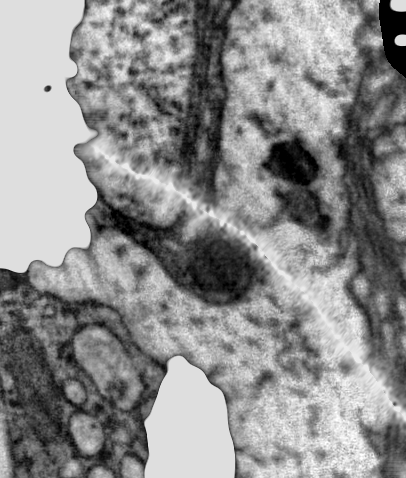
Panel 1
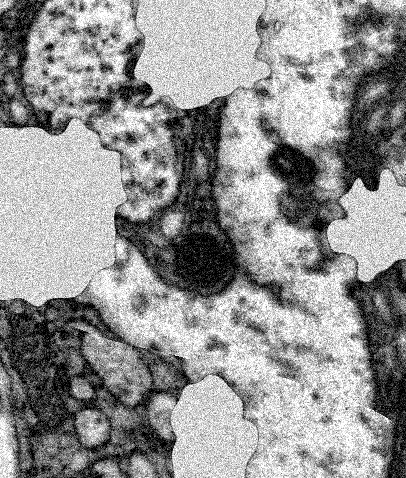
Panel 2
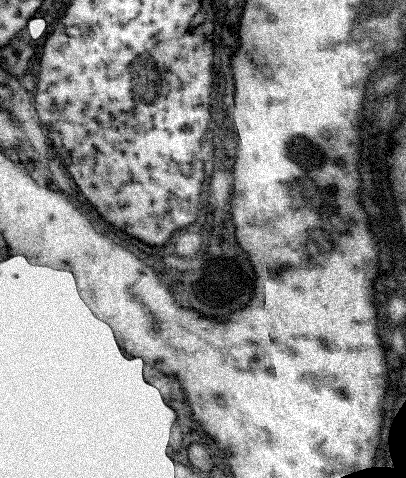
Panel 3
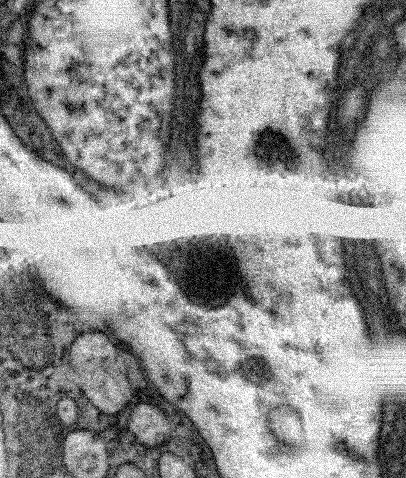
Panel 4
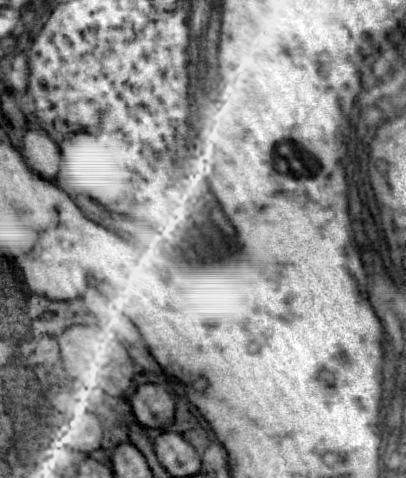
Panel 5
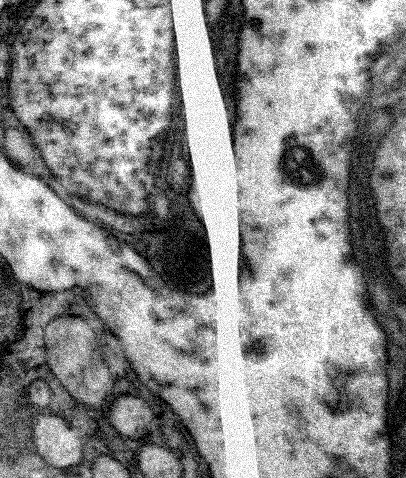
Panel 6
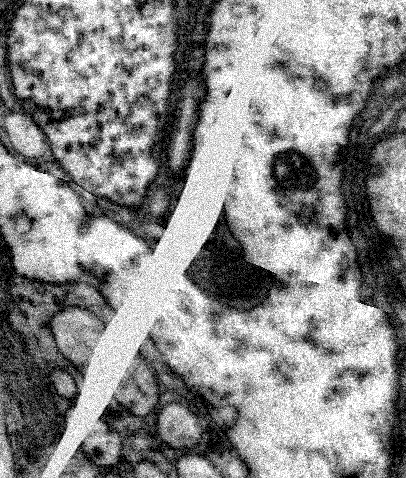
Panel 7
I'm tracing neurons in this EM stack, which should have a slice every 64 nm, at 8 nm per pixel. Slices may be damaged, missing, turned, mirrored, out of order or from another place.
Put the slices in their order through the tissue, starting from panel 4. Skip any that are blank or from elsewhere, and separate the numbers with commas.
4, 6, 5, 7, 1, 2, 3

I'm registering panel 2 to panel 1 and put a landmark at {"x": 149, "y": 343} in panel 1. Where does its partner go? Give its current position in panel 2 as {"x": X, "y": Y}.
{"x": 131, "y": 334}

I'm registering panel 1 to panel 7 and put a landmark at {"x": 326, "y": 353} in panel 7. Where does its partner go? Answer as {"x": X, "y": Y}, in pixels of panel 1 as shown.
{"x": 310, "y": 348}

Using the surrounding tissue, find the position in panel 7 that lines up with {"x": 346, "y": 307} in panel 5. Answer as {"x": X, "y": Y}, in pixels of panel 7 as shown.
{"x": 364, "y": 325}

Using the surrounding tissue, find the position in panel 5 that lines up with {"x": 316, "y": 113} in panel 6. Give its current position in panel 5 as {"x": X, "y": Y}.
{"x": 302, "y": 106}

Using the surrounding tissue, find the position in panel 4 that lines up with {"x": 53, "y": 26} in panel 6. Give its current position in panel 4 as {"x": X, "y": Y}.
{"x": 65, "y": 7}

